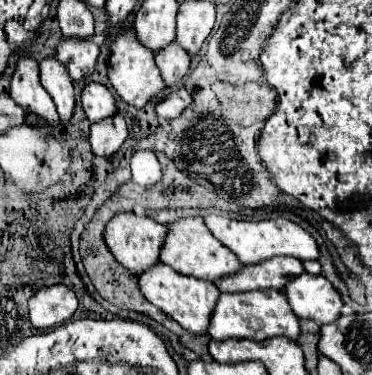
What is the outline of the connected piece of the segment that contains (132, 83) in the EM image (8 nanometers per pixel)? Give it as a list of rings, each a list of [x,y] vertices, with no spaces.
[[[125,30],[125,32],[117,34],[115,42],[111,44],[109,82],[117,90],[117,94],[127,104],[131,104],[135,108],[143,108],[143,106],[147,106],[149,102],[157,100],[163,94],[165,82],[161,80],[161,74],[159,74],[159,68],[155,64],[155,58],[153,58],[151,50],[147,50],[145,46],[139,44],[139,40],[135,38],[135,30]]]

